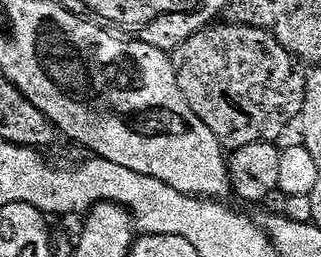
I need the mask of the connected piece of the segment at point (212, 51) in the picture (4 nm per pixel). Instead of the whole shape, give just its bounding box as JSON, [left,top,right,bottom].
[177,24,305,151]

